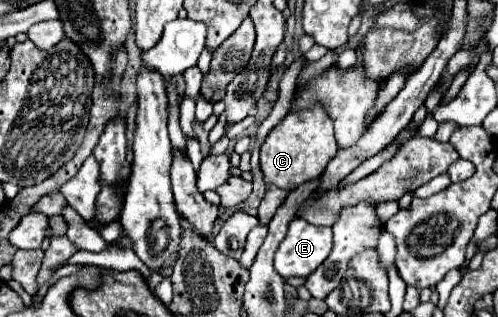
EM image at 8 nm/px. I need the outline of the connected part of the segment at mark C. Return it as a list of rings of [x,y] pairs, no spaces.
[[[321,106],[311,110],[289,112],[265,138],[261,146],[261,172],[267,186],[277,186],[291,192],[303,182],[315,180],[321,176],[329,160],[335,156],[337,146],[333,138],[333,122]]]

